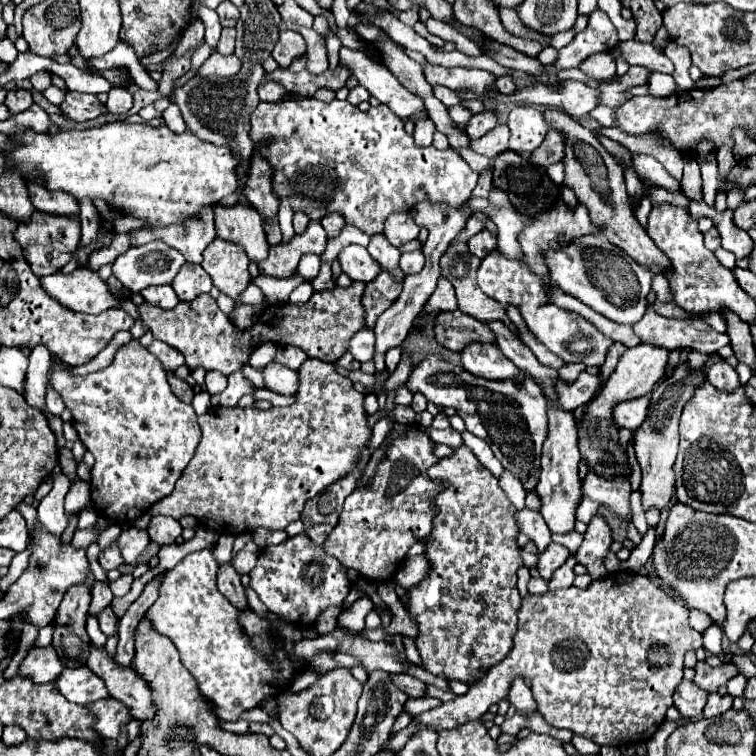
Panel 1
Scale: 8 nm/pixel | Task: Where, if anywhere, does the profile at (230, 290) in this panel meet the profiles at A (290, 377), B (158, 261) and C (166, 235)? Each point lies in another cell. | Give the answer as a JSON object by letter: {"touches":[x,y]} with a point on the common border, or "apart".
{"A":"apart","B":"apart","C":{"touches":[206,247]}}

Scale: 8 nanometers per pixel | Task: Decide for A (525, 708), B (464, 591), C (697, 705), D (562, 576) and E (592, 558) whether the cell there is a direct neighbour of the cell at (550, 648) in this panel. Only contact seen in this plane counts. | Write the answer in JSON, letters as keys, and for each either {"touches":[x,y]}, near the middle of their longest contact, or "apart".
{"A":{"touches":[535,699]},"B":{"touches":[509,651]},"C":{"touches":[674,691]},"D":{"touches":[560,588]},"E":{"touches":[600,579]}}

